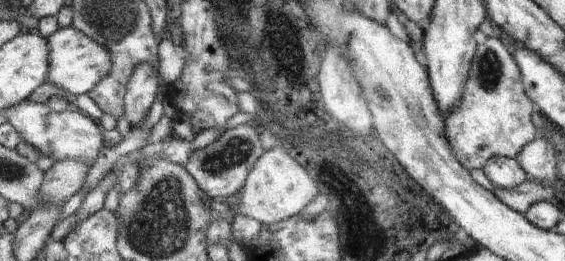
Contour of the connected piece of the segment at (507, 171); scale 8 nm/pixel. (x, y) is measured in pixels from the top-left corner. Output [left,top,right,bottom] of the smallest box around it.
[482,158,527,189]

